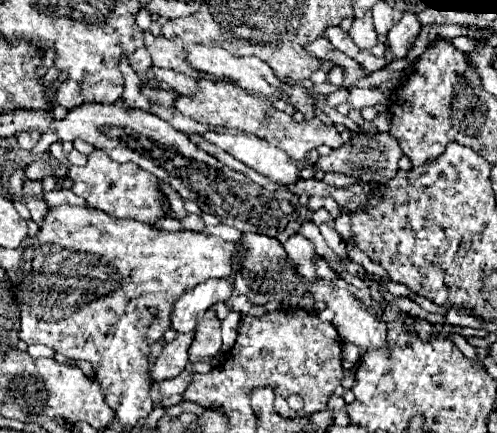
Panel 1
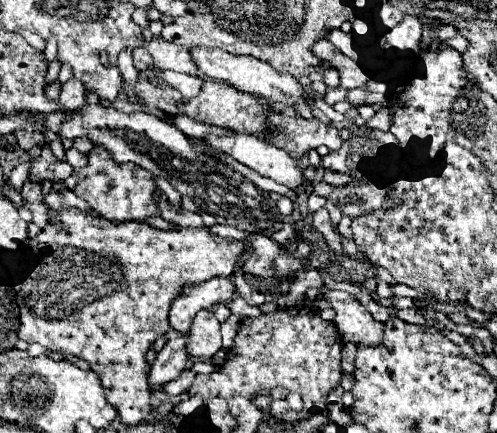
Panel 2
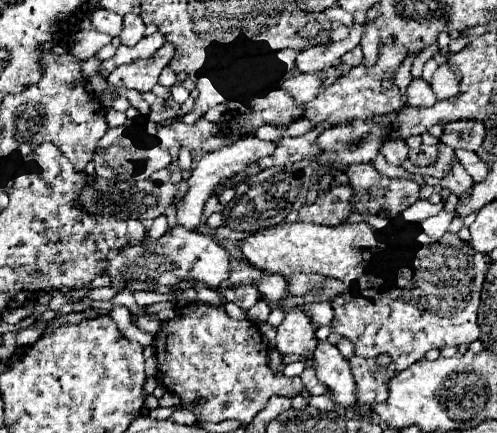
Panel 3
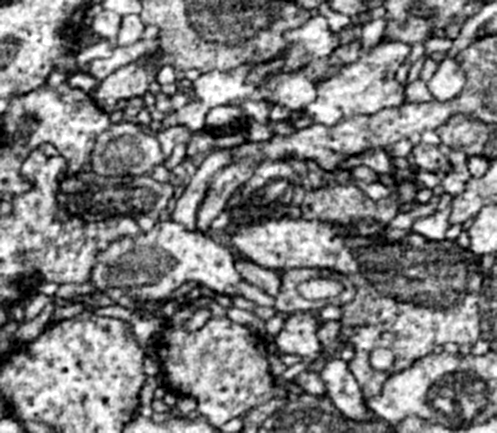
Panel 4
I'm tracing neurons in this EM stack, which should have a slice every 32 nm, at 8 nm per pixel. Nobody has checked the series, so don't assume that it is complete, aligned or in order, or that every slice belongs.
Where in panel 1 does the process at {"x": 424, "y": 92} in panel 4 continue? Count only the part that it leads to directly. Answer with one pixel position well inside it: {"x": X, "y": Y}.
{"x": 68, "y": 92}

